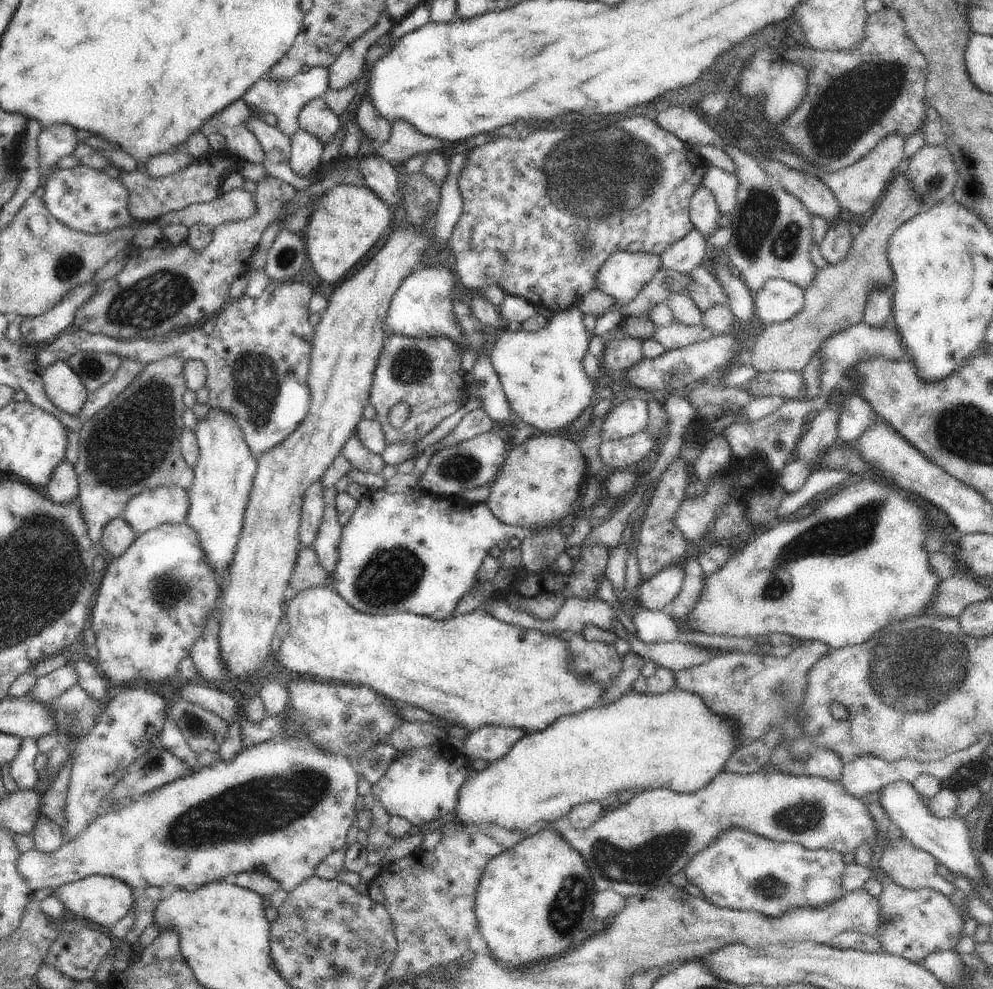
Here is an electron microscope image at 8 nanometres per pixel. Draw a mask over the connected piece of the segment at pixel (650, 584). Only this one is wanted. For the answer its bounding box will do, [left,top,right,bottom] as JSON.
[637,563,684,610]

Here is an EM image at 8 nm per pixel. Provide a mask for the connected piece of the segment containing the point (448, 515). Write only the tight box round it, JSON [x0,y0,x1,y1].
[329,486,537,619]

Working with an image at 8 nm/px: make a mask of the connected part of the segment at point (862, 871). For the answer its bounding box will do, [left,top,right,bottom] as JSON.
[843,862,964,965]

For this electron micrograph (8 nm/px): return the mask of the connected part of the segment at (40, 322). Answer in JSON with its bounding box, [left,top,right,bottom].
[21,281,100,346]

